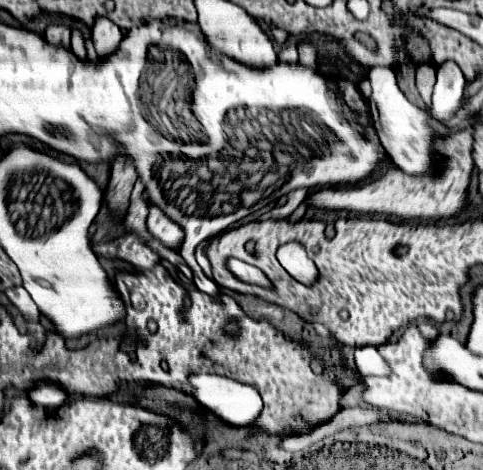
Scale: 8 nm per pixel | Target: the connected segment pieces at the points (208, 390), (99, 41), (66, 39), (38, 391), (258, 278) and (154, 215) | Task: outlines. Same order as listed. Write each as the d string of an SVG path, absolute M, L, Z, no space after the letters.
M191 375L195 399L229 425L249 425L263 407L257 389L221 375Z
M97 17L95 25L93 25L93 41L95 41L95 49L97 55L109 55L111 51L115 51L115 47L119 47L123 33L119 29L117 23L113 23L109 17Z
M53 23L53 25L49 25L49 27L45 29L45 39L55 45L70 47L71 29L69 29L69 25Z
M39 383L35 389L29 391L29 399L39 401L39 405L43 405L43 407L59 407L67 399L67 395L57 385L55 387L53 385L45 387L45 383Z
M233 257L233 259L227 259L225 265L227 265L227 269L229 269L231 273L239 275L241 281L251 283L251 285L259 285L259 287L265 287L265 289L273 289L273 283L267 279L267 275L265 275L261 269L249 265L249 263L243 263L243 261L235 259L235 257Z
M155 205L149 207L147 229L149 229L149 233L151 233L155 239L159 239L165 247L169 247L169 249L173 249L173 251L179 251L179 247L183 245L183 237L185 237L183 229L181 229L175 221L171 221L171 219L169 219L159 207L155 207Z

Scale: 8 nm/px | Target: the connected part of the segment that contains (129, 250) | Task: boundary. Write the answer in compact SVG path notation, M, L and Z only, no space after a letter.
M125 233L119 241L99 243L97 247L93 247L93 251L101 255L111 255L111 257L117 255L123 261L137 265L141 269L153 269L153 265L159 261L159 255L151 251L147 245L143 245L133 233Z

